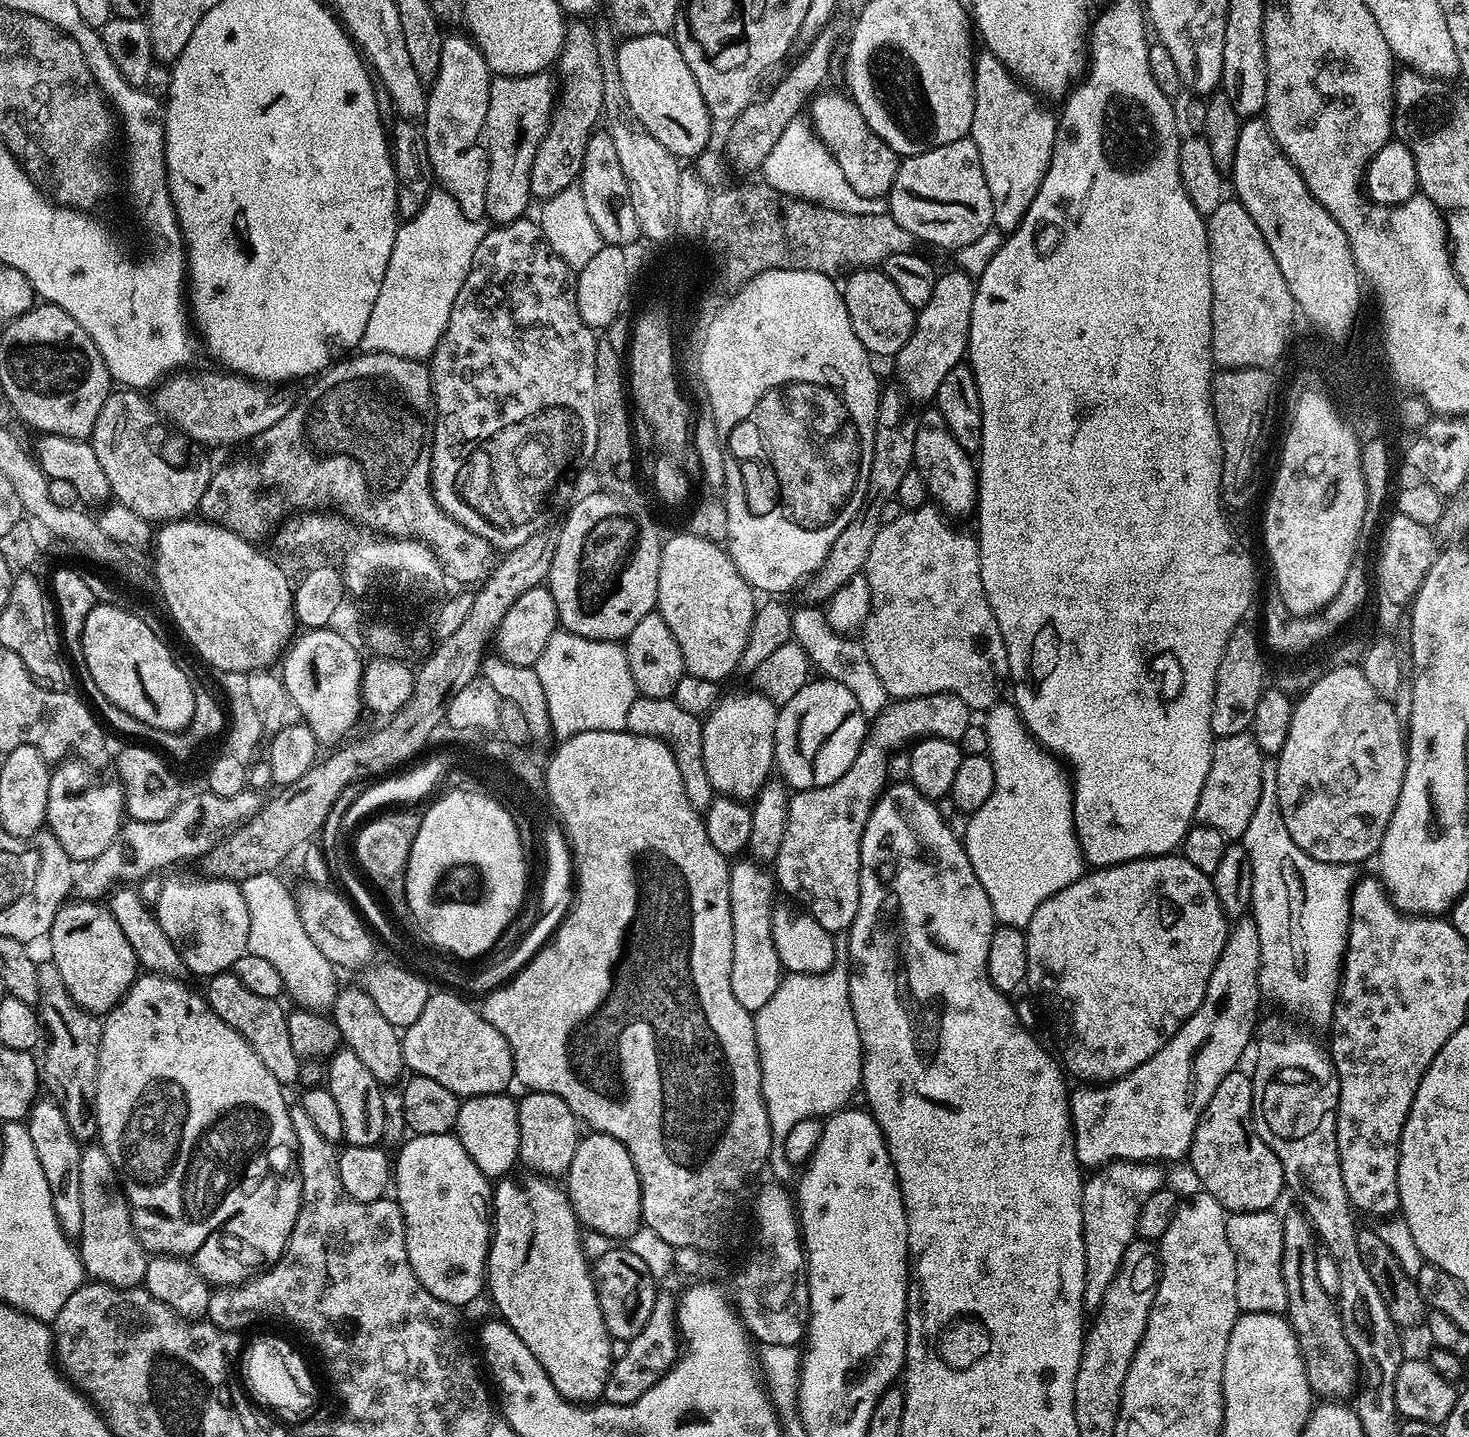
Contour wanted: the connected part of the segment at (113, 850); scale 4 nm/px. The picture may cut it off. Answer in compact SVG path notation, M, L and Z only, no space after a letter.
M247 788L238 794L215 795L202 790L200 794L188 795L164 819L158 822L138 822L129 819L120 828L114 842L110 844L85 868L84 874L75 879L75 895L82 900L103 899L118 883L138 882L152 873L163 871L176 862L188 858L202 858L214 848L233 828L238 828L252 820L266 803L258 790Z

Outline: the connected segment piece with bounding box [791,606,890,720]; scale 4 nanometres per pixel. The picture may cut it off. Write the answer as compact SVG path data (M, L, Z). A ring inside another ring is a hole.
M800 606L792 613L793 641L806 650L806 654L817 671L825 678L838 682L858 701L858 706L869 720L876 719L879 713L890 702L888 691L882 685L882 680L874 671L874 666L866 657L865 648L861 641L833 631L829 624L827 611L818 606Z

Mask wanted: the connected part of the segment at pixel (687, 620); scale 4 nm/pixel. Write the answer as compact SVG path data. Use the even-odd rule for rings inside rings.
M691 530L680 532L669 540L667 537L663 541L656 608L660 616L666 618L666 626L670 626L670 634L674 634L674 639L678 642L678 650L682 650L685 673L724 682L728 675L737 671L739 660L744 658L758 601L755 600L757 597L752 585L745 582L734 566L732 557L718 545L720 544L715 539L697 535Z

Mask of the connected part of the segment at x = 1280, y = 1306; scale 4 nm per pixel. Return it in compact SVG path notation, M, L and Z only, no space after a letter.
M1275 1211L1266 1212L1233 1212L1226 1222L1226 1238L1230 1242L1230 1250L1234 1250L1236 1263L1236 1301L1240 1312L1257 1312L1258 1314L1274 1314L1284 1316L1288 1310L1286 1298L1286 1282L1282 1278L1282 1219L1275 1216Z

